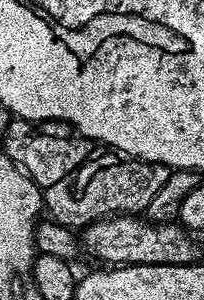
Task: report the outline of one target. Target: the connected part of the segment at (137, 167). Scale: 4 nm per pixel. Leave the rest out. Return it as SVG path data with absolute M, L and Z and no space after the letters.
M115 153L96 154L88 158L73 173L69 173L57 185L43 191L45 211L63 227L82 229L98 219L113 215L133 215L146 212L149 201L169 181L172 168L160 163L146 163L140 159L120 157Z

